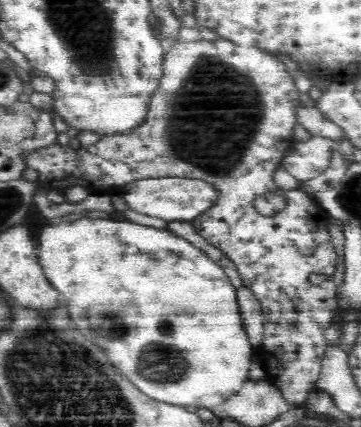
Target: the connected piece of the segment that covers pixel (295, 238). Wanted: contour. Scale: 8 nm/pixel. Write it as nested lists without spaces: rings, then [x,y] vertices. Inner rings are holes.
[[[178,36],[163,52],[161,67],[162,76],[150,95],[146,118],[141,123],[126,130],[101,134],[93,143],[81,143],[78,148],[54,141],[34,150],[23,150],[19,154],[21,161],[38,172],[36,184],[45,191],[66,191],[72,186],[86,188],[92,184],[120,186],[170,175],[201,178],[214,183],[220,189],[218,202],[196,220],[192,219],[192,226],[235,265],[242,285],[248,287],[262,304],[263,344],[259,350],[264,348],[264,354],[260,356],[266,358],[264,366],[269,374],[268,380],[290,404],[302,406],[321,372],[322,353],[326,348],[324,329],[332,324],[338,294],[335,284],[328,279],[336,265],[336,253],[327,227],[330,216],[310,195],[298,188],[287,191],[273,179],[282,158],[294,146],[292,128],[298,123],[299,108],[302,107],[298,74],[286,70],[282,57],[223,38],[192,42]],[[266,194],[277,194],[283,200],[281,210],[270,216],[258,212],[254,206],[254,200]]]

